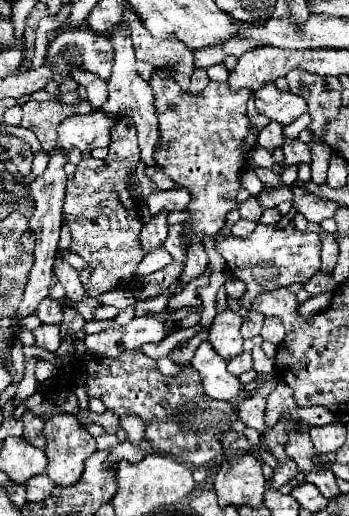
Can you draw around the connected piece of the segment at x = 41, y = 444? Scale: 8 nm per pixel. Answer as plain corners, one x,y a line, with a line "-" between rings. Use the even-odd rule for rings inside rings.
25,413
23,417
21,417
21,421
25,423
25,431
23,431
23,437
31,443
31,445
35,445
35,447
39,447
39,449
45,449
45,437
43,437
43,421
37,417
37,415
33,415
33,413

